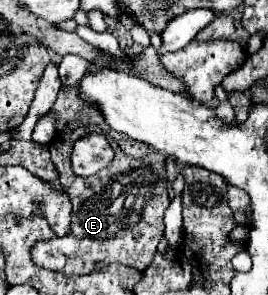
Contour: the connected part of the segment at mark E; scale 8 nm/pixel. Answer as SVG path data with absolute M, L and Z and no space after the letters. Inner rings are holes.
M81 129L57 135L51 143L51 161L59 171L63 189L71 199L71 227L65 237L37 241L31 247L31 259L35 265L61 271L63 275L95 273L107 269L111 263L121 263L137 271L145 271L155 257L157 243L163 237L163 213L169 207L167 179L165 179L165 155L149 153L147 157L133 159L125 155L115 143L115 157L109 167L101 169L93 177L79 177L71 169L71 149L81 139ZM141 197L141 205L137 199Z

